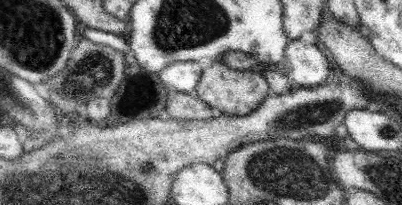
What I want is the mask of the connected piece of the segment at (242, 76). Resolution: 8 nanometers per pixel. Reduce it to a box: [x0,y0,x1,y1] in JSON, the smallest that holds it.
[194,60,267,116]

